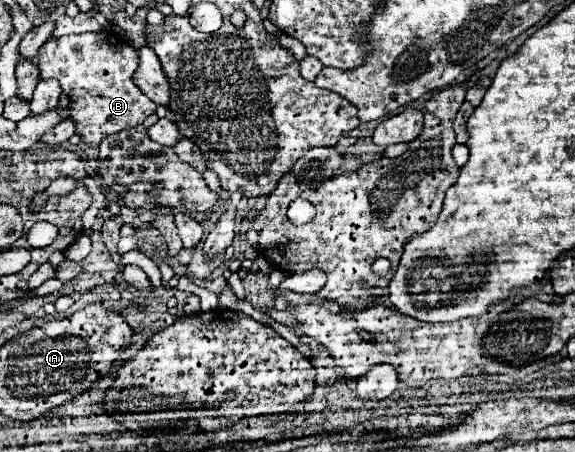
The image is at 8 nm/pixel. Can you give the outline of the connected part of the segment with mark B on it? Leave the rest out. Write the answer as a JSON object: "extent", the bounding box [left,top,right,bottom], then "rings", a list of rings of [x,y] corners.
{"extent":[39,31,157,147],"rings":[[[109,31],[49,39],[39,49],[41,79],[57,79],[61,83],[63,95],[71,99],[69,119],[77,125],[75,133],[79,133],[83,143],[91,147],[99,147],[107,135],[141,125],[157,111],[157,105],[133,83],[137,67],[139,53]]]}

